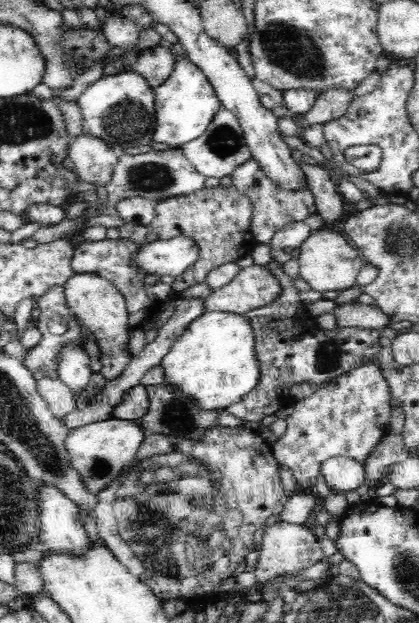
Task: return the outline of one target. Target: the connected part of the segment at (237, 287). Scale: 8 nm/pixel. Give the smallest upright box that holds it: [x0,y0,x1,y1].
[204,265,280,315]

